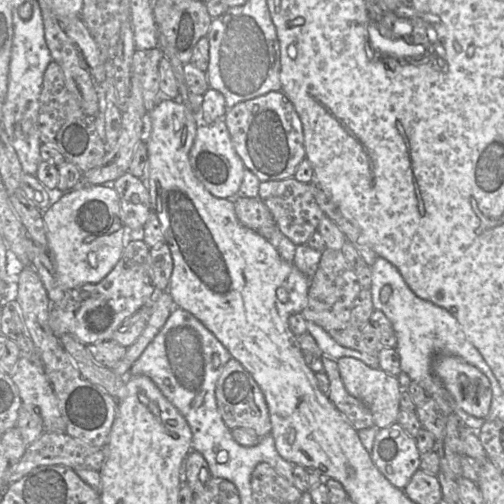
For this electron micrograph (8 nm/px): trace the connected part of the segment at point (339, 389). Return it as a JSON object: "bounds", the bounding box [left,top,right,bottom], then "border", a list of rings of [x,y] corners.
{"bounds":[321,356,374,431],"border":[[[322,356],[321,360],[329,380],[329,400],[357,431],[373,427],[374,422],[369,408],[347,392],[340,377],[337,361],[327,356]]]}

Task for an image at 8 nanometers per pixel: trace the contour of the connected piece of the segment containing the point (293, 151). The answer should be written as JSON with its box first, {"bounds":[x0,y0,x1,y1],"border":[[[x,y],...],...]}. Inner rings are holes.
{"bounds":[224,91,306,182],"border":[[[272,91],[236,104],[227,110],[224,121],[229,131],[232,145],[243,161],[245,168],[252,171],[261,182],[284,180],[293,177],[298,165],[306,157],[301,120],[293,104],[282,91]]]}

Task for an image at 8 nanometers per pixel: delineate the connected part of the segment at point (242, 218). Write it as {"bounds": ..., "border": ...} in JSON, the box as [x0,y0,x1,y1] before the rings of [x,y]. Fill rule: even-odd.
{"bounds":[234,197,282,243],"border":[[[235,197],[234,207],[236,216],[243,226],[260,234],[271,243],[282,234],[271,211],[259,197]]]}

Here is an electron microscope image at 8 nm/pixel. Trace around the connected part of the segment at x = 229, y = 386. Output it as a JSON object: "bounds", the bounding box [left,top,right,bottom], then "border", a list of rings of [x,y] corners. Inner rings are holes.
{"bounds":[215,358,272,438],"border":[[[234,358],[225,364],[217,380],[215,397],[222,420],[230,430],[252,429],[260,438],[271,434],[272,426],[265,397],[251,374]]]}

